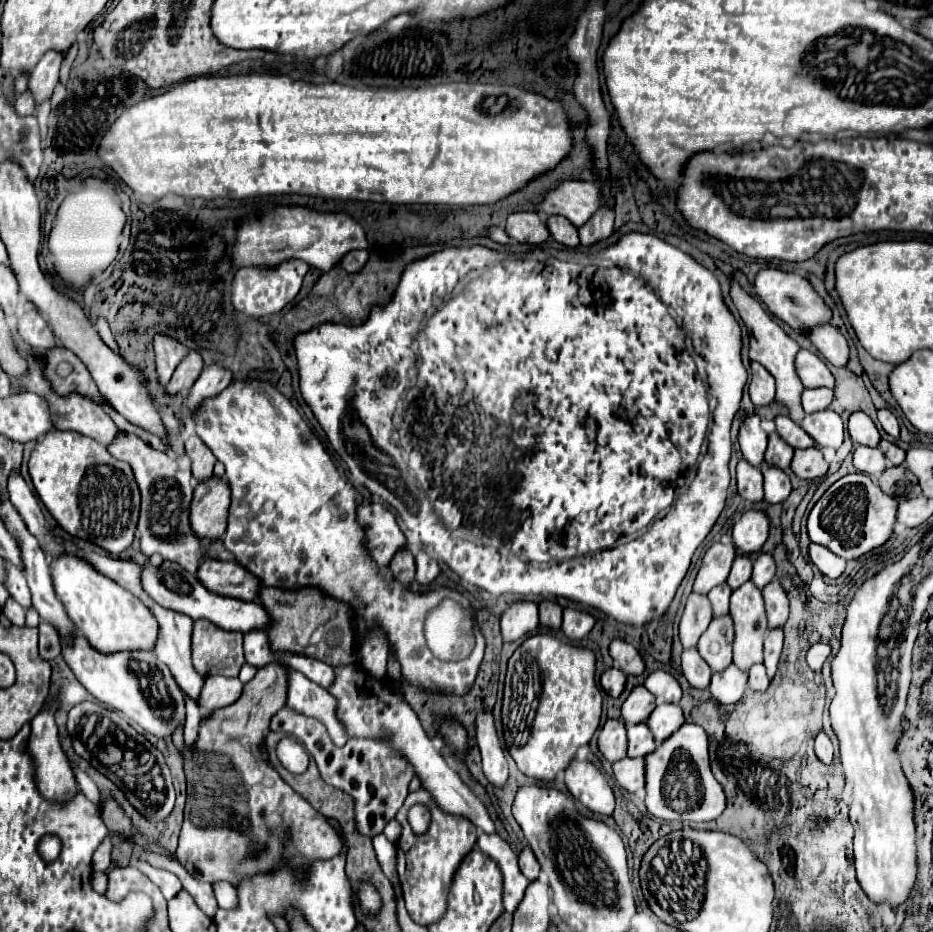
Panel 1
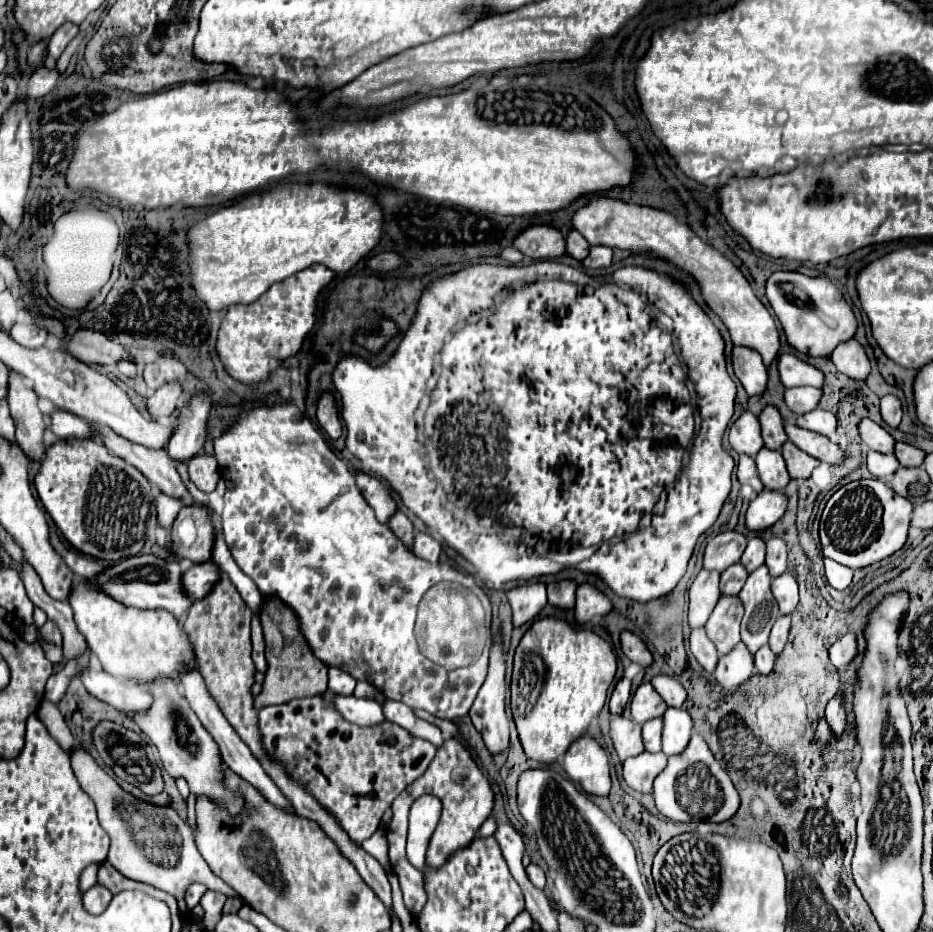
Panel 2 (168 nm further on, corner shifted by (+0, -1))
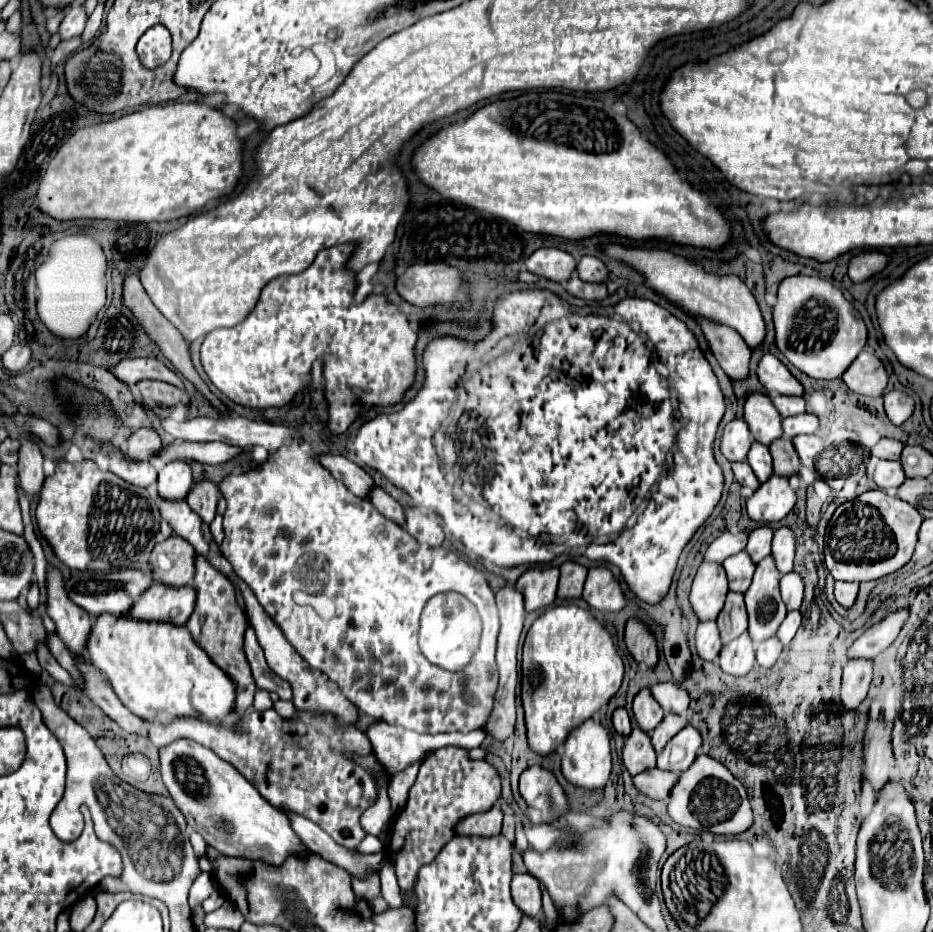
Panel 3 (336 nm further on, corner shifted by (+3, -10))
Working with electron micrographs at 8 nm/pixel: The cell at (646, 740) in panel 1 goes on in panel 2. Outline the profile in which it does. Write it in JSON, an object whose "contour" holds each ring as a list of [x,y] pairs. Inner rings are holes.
{"contour":[[[655,717],[643,725],[643,743],[649,753],[661,751],[661,731],[663,731],[663,717]]]}

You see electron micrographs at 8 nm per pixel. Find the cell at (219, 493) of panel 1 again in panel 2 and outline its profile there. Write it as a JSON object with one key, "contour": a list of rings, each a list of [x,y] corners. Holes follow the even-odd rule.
{"contour":[[[183,507],[171,527],[171,553],[177,559],[205,563],[211,559],[213,523],[205,507]]]}

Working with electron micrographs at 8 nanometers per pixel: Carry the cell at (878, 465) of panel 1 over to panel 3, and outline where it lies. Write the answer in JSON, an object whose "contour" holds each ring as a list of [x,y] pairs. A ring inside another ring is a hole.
{"contour":[[[880,460],[880,462],[876,464],[876,470],[874,470],[874,482],[878,484],[880,490],[894,492],[904,480],[906,480],[906,476],[904,476],[904,470],[902,470],[900,462]]]}

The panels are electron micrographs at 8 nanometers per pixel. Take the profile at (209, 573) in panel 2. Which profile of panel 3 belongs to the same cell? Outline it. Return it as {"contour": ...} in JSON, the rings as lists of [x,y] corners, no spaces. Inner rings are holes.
{"contour":[[[152,584],[140,600],[130,608],[130,616],[138,620],[162,620],[182,626],[194,610],[194,588],[166,588],[166,584]]]}

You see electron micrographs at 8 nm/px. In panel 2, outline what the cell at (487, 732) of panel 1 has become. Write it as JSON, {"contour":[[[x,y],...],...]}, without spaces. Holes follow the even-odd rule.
{"contour":[[[497,631],[493,645],[491,645],[491,659],[489,659],[489,675],[469,711],[469,717],[475,725],[475,729],[479,729],[487,749],[495,755],[501,753],[503,749],[509,747],[509,721],[507,721],[507,713],[505,713],[505,649],[503,649],[503,635],[501,631]]]}

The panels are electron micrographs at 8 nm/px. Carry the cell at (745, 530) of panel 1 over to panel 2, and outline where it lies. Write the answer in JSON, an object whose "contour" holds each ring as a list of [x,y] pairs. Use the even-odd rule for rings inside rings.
{"contour":[[[763,489],[747,509],[747,527],[751,531],[761,531],[777,523],[787,509],[785,491]]]}

